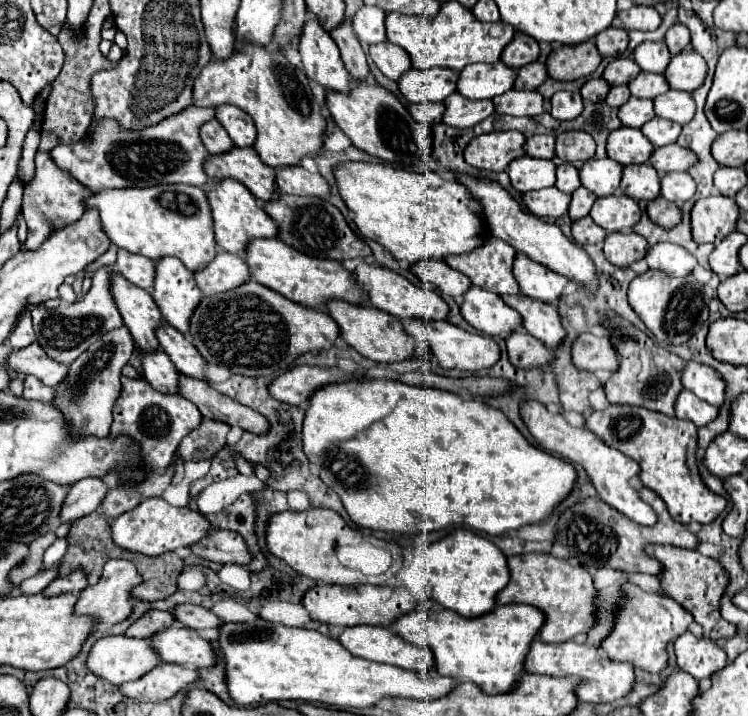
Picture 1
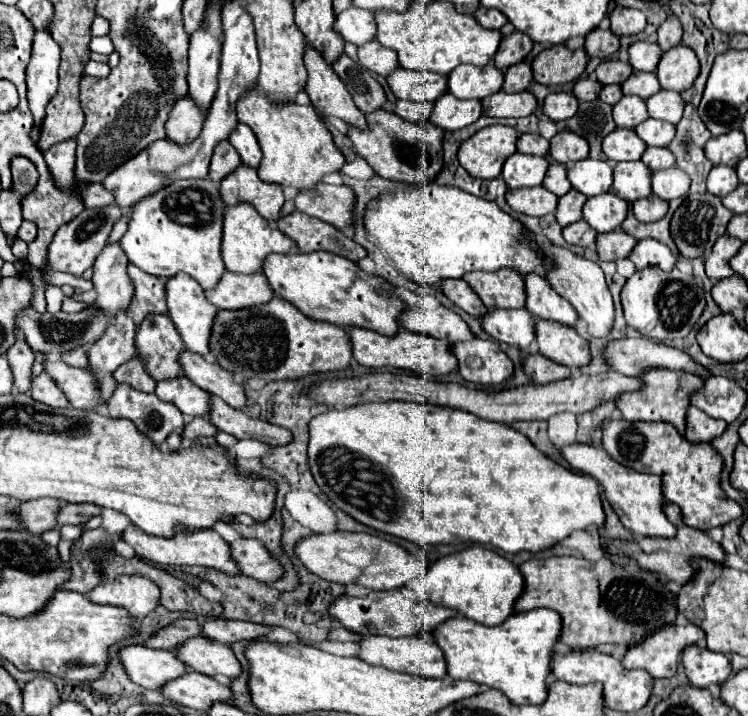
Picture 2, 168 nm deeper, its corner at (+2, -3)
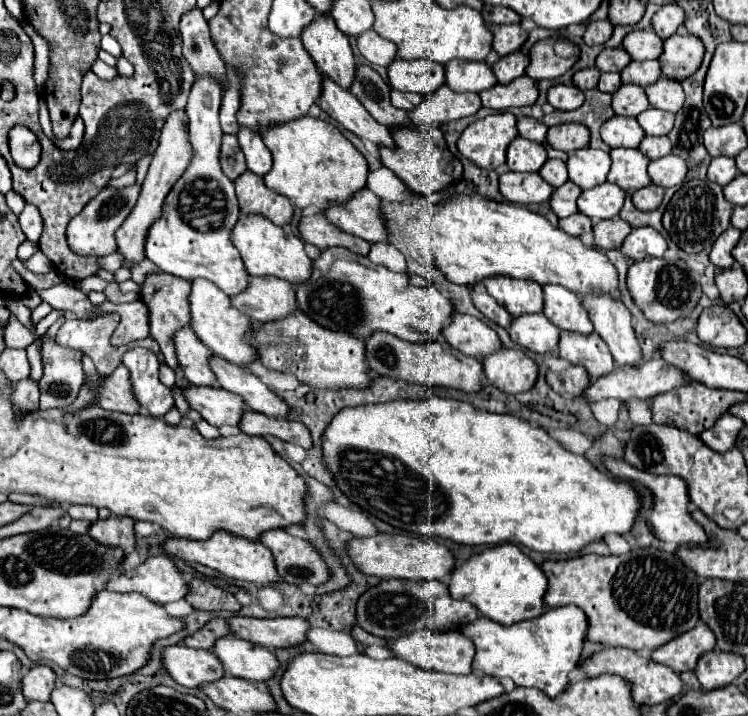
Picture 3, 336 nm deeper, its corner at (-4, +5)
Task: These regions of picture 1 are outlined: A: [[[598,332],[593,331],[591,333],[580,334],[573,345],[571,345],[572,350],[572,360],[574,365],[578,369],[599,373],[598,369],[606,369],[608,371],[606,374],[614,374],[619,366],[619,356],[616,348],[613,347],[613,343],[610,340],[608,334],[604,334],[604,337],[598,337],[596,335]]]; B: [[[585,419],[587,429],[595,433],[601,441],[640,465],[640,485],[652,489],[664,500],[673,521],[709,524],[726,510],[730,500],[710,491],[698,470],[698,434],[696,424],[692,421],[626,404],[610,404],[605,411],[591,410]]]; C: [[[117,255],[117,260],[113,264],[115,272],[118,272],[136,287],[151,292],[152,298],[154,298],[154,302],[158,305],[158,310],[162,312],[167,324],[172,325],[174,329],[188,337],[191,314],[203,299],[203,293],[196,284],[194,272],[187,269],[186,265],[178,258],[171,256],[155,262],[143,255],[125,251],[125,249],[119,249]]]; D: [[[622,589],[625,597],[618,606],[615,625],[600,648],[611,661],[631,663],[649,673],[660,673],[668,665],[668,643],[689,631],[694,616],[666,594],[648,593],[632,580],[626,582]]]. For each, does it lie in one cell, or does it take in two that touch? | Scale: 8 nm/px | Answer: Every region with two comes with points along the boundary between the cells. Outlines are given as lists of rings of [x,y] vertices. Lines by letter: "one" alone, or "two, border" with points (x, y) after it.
A: one
B: one
C: two, border (155, 262), (154, 277), (151, 291)
D: one

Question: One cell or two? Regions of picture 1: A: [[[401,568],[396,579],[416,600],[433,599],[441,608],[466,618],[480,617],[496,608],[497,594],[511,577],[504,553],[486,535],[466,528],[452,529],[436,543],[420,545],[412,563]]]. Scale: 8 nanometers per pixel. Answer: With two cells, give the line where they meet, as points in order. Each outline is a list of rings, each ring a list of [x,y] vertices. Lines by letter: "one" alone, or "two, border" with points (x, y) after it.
A: one

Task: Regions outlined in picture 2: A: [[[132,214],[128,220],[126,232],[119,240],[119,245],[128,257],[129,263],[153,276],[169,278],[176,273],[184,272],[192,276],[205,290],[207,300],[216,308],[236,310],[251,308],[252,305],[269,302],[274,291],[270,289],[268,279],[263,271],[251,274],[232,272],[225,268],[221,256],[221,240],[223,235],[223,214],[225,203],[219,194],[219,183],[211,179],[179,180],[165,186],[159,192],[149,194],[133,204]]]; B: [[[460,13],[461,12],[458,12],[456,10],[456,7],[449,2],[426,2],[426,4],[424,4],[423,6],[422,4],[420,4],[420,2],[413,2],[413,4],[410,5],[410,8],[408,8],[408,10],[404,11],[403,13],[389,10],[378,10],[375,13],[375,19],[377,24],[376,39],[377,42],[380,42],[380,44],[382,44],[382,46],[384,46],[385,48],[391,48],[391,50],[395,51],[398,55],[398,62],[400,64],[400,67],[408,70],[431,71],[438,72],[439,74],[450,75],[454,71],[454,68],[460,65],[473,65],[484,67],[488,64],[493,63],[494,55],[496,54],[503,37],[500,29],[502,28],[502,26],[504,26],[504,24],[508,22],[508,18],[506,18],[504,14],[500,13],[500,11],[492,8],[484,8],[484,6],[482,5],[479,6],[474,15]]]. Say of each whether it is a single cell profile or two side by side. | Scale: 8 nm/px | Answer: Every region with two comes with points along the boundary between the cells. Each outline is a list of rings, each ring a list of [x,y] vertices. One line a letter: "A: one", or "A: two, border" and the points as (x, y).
A: two, border (227, 269), (221, 274), (215, 286), (205, 291)
B: two, border (474, 15), (475, 19), (484, 27), (499, 29)

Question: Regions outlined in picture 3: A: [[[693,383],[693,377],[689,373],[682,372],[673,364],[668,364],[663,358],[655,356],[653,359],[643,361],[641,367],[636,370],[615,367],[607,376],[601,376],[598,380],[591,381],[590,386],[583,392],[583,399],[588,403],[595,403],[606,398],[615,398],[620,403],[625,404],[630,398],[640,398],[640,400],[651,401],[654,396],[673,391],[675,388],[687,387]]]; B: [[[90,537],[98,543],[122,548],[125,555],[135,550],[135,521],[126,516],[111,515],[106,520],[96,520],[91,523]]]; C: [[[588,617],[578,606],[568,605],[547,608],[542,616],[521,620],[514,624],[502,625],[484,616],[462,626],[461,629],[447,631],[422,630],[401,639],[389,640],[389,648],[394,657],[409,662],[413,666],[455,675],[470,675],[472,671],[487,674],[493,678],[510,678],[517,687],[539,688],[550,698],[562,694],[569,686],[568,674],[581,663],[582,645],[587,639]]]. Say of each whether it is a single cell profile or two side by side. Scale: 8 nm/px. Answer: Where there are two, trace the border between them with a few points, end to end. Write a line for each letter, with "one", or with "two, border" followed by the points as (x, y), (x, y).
A: one
B: one
C: two, border (461, 629), (473, 643), (475, 649), (472, 661), (473, 670)

